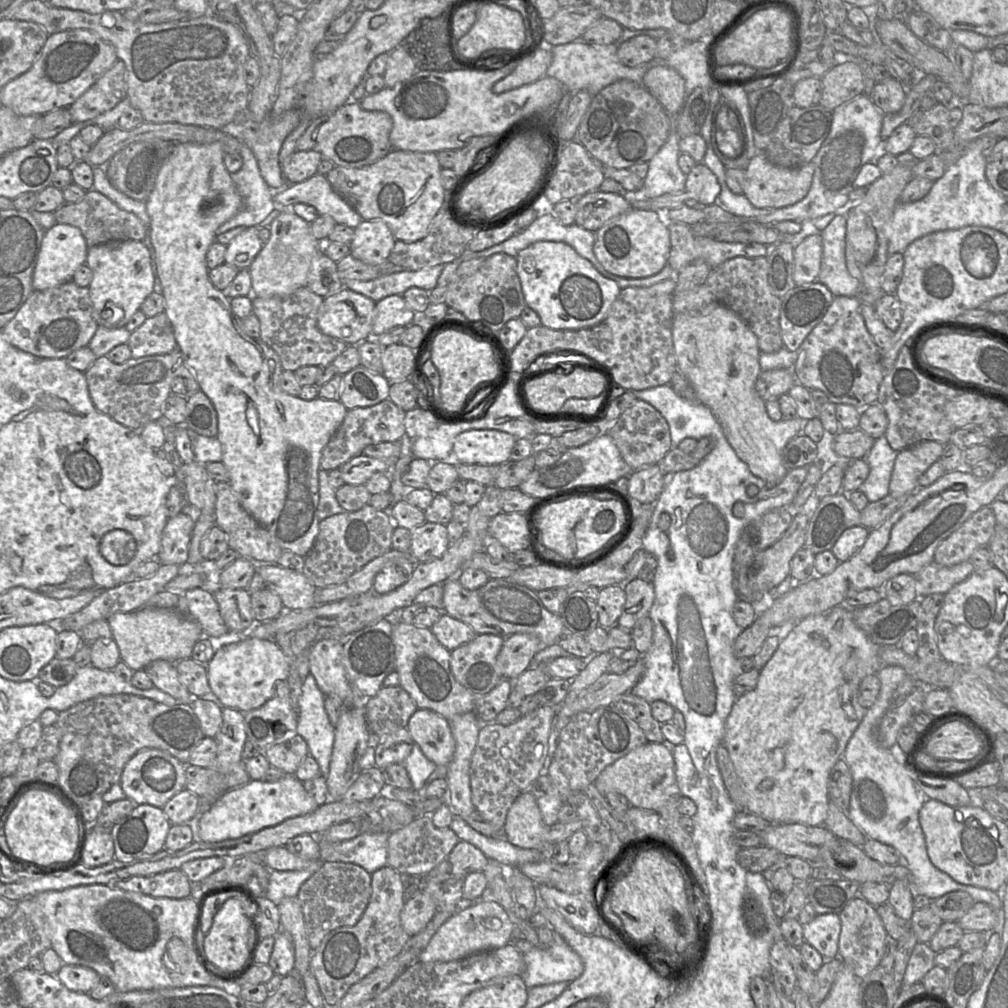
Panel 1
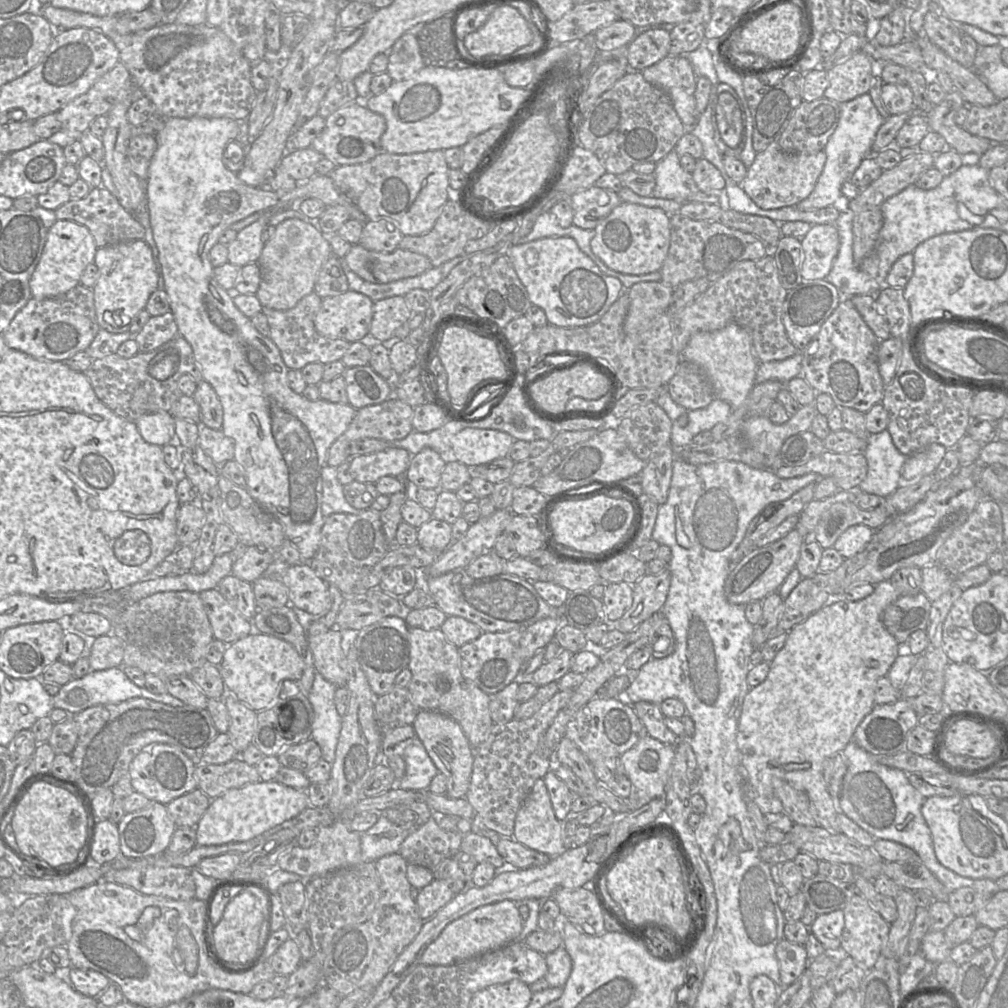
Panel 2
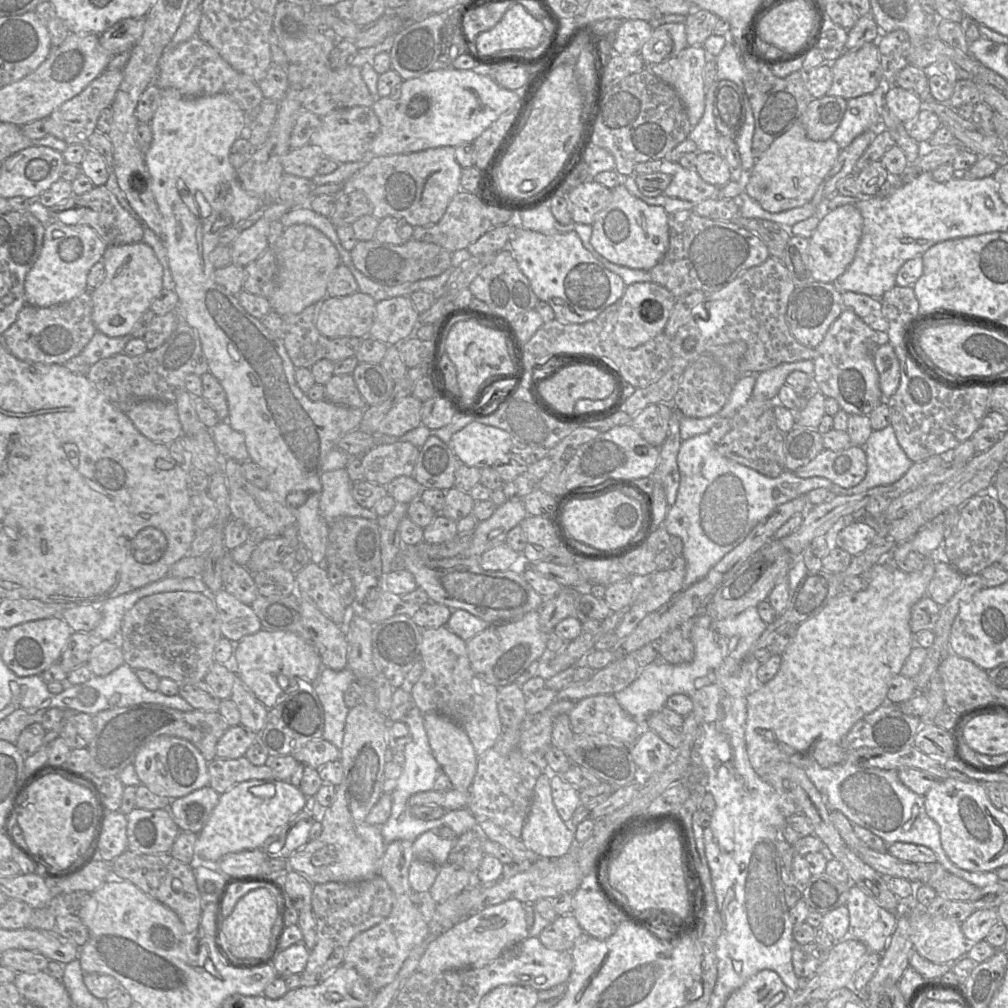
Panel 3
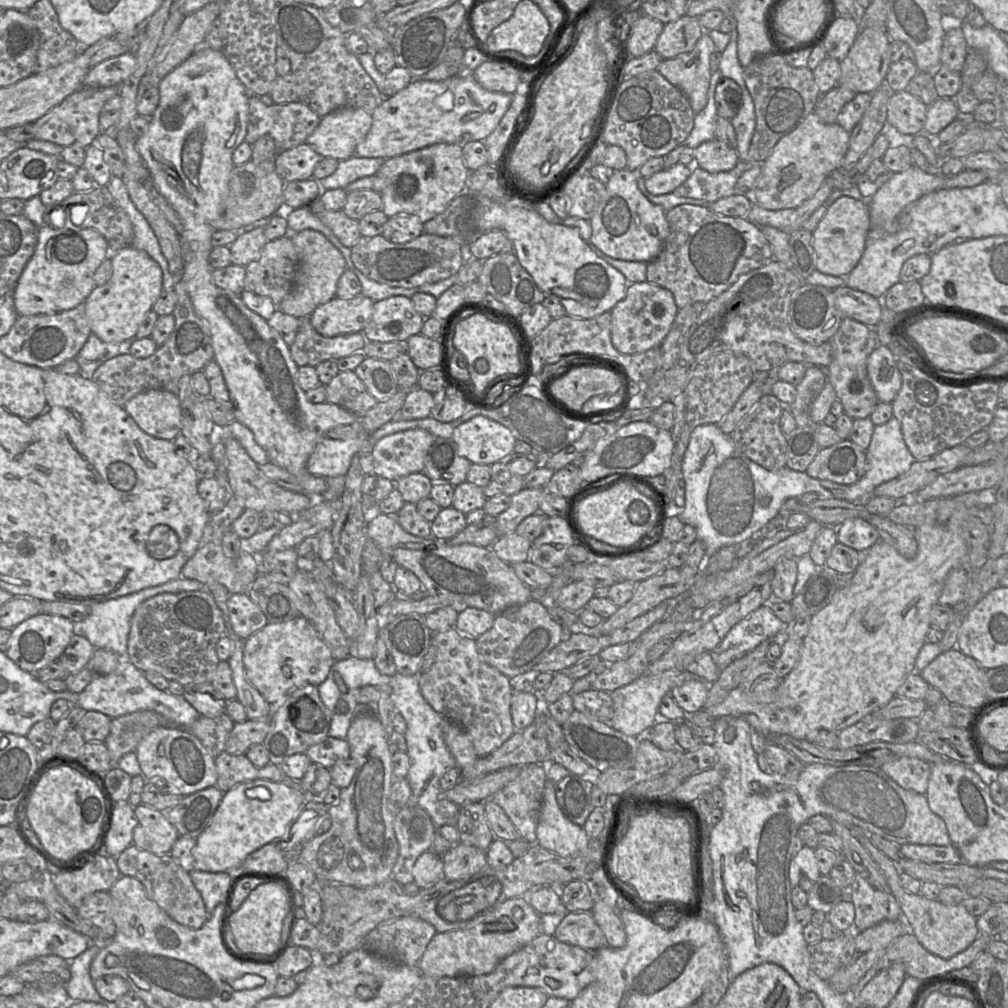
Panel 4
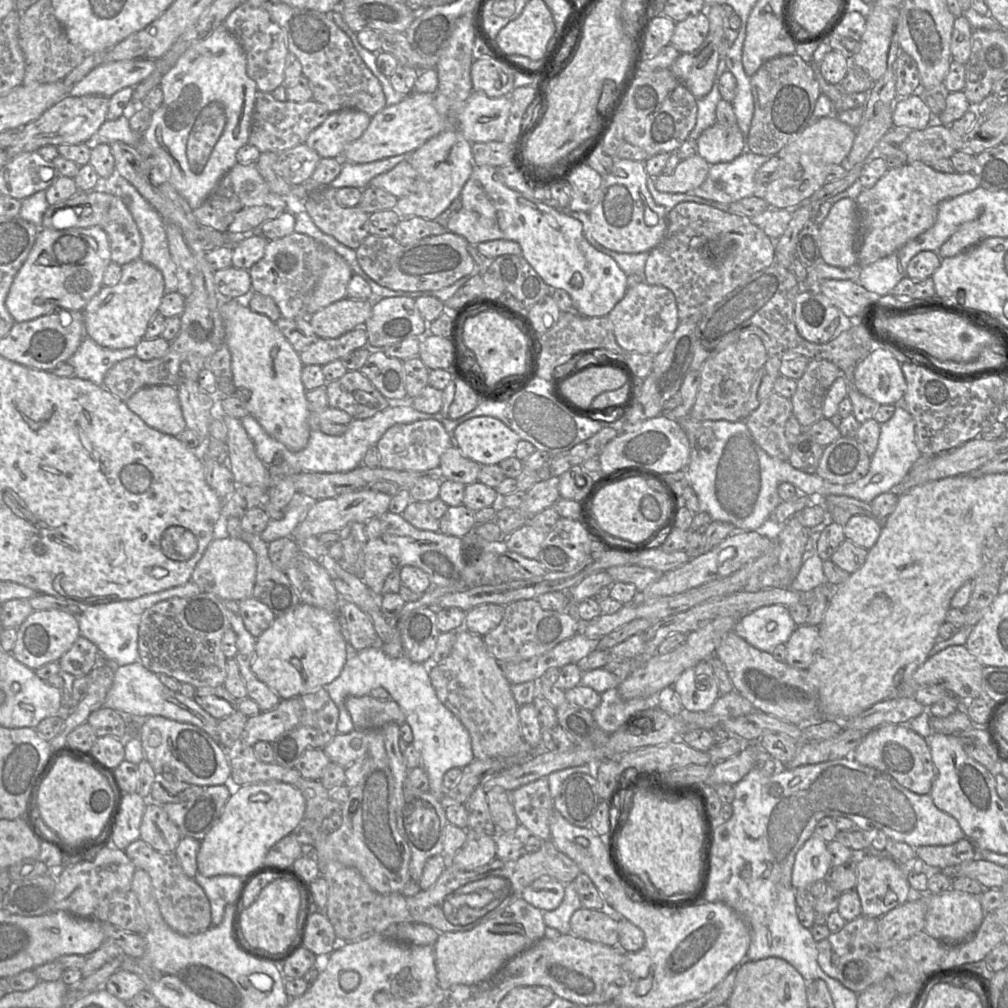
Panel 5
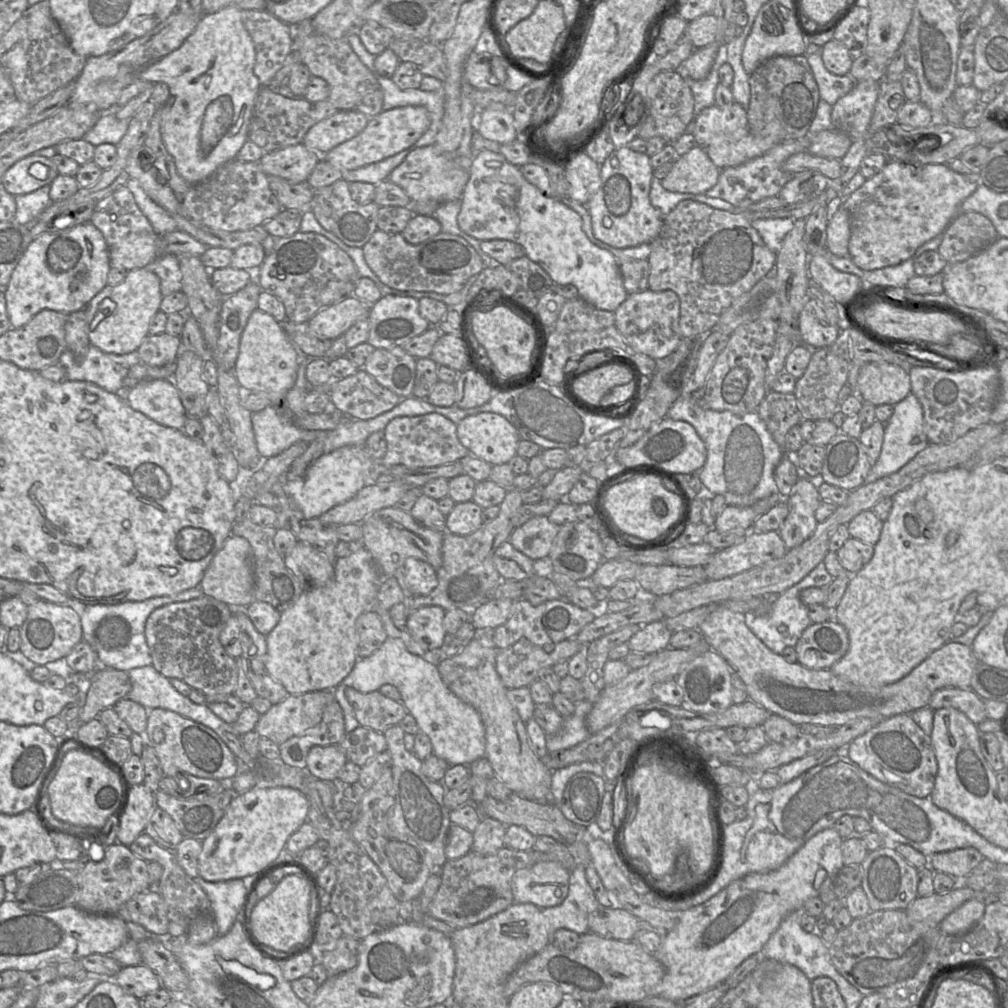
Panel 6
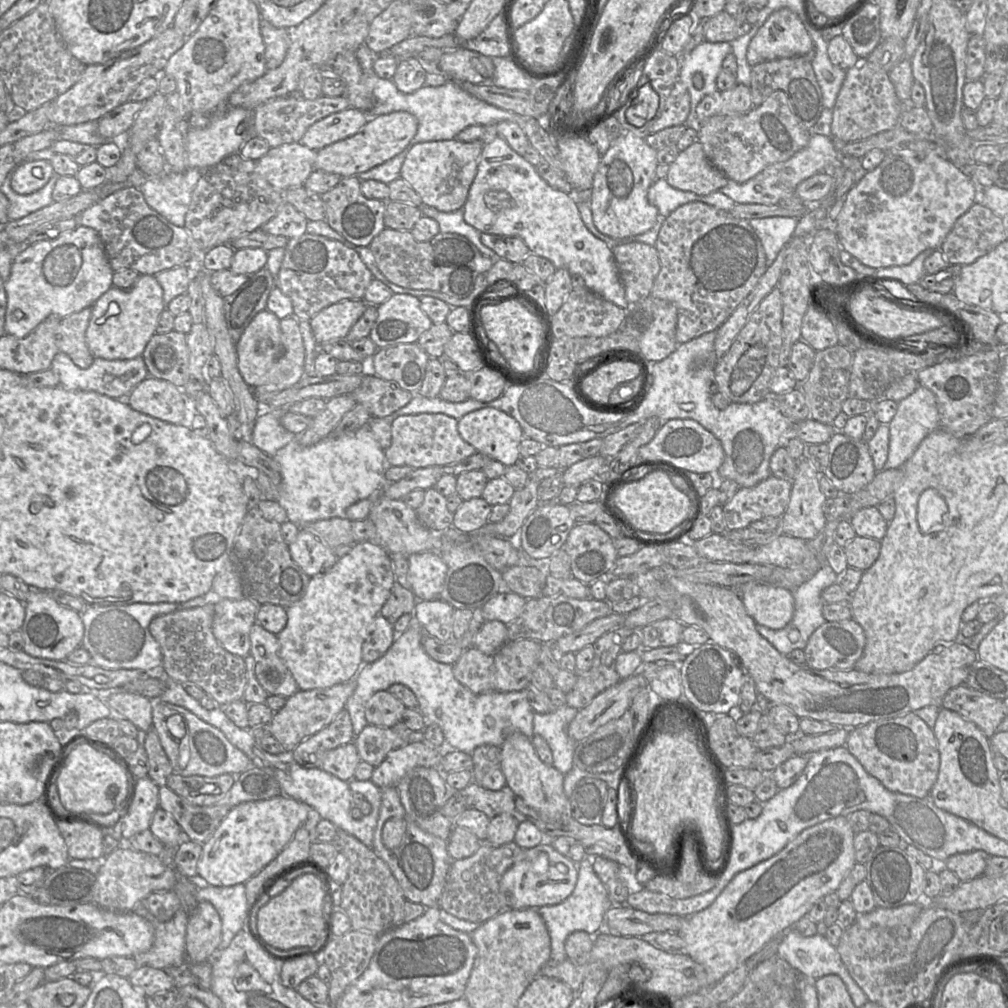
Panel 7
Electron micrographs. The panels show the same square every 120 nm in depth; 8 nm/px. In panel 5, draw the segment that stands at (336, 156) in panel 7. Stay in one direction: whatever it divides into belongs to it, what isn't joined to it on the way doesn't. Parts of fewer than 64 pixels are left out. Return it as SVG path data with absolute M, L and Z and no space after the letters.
M413 91L398 104L386 106L371 117L368 128L360 138L345 148L341 159L345 162L363 164L412 153L444 130L445 118L435 107L435 94Z

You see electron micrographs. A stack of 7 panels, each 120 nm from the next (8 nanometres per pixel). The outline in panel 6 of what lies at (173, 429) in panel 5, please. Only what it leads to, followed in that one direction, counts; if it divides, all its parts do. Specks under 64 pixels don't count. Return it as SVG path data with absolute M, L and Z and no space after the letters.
M171 379L143 380L124 393L134 410L161 425L182 429L190 417Z

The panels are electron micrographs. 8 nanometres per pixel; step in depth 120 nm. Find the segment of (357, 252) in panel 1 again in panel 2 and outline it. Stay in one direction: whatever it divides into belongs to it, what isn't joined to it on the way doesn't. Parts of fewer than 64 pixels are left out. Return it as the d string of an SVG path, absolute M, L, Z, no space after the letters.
M391 218L367 220L359 244L367 250L392 252L399 247L403 237L397 222Z

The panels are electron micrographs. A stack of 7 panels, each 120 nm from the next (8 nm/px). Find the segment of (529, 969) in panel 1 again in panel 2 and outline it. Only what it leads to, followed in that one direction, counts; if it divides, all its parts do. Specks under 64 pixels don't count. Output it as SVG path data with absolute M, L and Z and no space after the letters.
M562 945L552 953L545 955L548 966L547 974L537 982L530 985L532 992L547 988L564 988L572 971L572 960Z

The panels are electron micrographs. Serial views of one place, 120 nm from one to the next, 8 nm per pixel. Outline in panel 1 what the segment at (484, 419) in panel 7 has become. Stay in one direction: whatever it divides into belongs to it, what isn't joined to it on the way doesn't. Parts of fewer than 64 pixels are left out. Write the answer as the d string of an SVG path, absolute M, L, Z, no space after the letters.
M468 430L454 440L452 460L462 464L502 465L509 461L516 438L499 430Z

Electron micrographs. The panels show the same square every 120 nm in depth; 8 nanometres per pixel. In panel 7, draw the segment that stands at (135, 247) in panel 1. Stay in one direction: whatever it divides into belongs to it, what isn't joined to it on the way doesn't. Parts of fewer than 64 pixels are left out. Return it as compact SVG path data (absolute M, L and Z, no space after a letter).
M140 274L131 288L112 286L91 308L92 314L86 330L86 343L91 354L107 360L133 359L142 355L156 333L159 316L165 310L163 289L155 276Z

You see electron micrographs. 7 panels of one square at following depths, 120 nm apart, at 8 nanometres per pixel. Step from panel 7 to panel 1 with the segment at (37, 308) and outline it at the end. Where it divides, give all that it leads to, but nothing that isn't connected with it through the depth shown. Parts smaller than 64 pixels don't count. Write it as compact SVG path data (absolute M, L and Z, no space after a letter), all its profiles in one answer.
M57 222L46 230L33 273L33 291L45 290L72 281L78 268L86 264L88 249L82 232L75 226Z

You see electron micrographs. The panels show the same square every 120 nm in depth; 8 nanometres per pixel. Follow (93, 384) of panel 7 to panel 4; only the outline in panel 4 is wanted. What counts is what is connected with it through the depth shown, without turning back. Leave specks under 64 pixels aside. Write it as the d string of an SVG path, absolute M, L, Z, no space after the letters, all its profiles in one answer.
M91 333L82 349L78 352L75 360L80 365L80 373L83 377L91 379L95 370L105 361L130 353L132 339L122 342L104 342L98 336Z

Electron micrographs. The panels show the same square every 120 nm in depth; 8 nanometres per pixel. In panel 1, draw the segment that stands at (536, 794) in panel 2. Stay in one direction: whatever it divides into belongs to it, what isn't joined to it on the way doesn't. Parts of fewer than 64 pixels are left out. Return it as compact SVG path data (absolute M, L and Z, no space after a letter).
M530 790L523 792L508 811L501 836L521 848L541 849L546 845L546 832L535 796Z

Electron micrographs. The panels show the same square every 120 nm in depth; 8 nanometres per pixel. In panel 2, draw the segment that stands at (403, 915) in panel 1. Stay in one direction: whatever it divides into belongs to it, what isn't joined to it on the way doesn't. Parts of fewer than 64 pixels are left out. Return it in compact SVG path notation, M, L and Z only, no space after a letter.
M434 879L419 891L415 899L420 918L425 921L433 917L454 896L455 893L444 880Z

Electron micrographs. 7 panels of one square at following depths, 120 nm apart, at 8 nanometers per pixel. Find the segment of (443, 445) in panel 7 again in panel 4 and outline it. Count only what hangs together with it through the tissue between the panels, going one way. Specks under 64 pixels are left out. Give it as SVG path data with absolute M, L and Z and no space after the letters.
M409 429L380 439L371 448L377 476L394 483L412 474L421 473L435 436L424 429Z

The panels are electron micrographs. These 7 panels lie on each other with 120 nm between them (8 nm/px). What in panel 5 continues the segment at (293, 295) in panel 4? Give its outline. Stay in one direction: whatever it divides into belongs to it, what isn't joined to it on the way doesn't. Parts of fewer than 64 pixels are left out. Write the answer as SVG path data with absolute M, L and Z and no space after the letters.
M320 244L320 260L323 263L323 274L308 304L308 316L347 298L347 286L354 274L344 258L332 248L322 244Z

